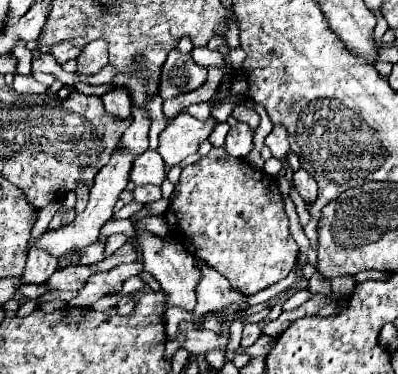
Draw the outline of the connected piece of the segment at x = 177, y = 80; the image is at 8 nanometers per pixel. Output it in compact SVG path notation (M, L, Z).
M173 49L163 65L163 75L161 75L161 85L159 85L159 95L163 99L173 99L181 93L195 91L201 87L207 79L207 69L197 65L191 55L179 53Z

